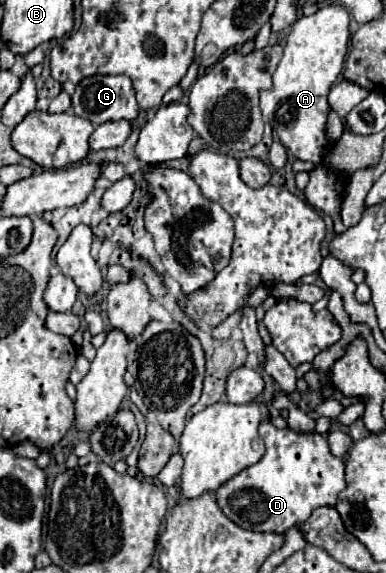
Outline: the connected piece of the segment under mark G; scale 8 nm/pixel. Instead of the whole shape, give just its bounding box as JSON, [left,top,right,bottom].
[71,75,139,125]

